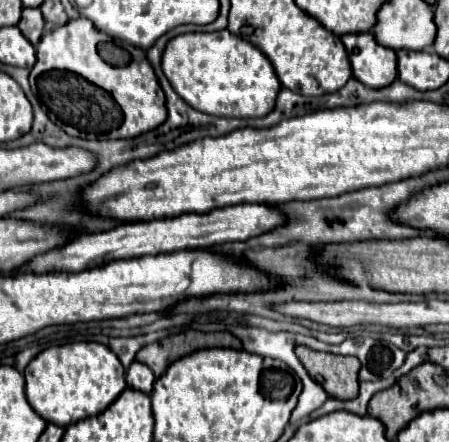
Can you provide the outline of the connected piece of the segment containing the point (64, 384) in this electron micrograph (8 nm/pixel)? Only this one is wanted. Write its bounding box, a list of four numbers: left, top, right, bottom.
[26,342,126,426]

